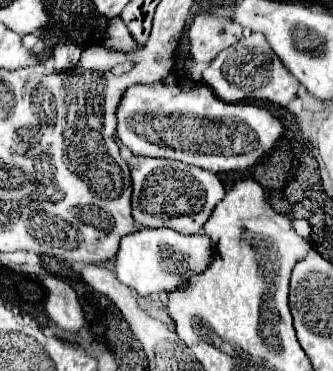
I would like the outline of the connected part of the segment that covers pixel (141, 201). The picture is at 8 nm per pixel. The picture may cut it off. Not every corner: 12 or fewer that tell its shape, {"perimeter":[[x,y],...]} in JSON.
{"perimeter":[[133,155],[133,217],[199,233],[225,195],[215,173]]}

